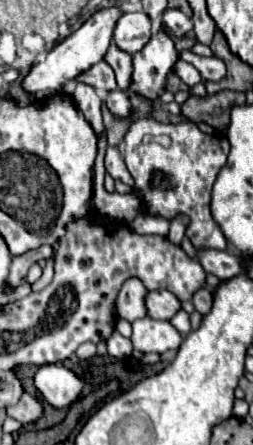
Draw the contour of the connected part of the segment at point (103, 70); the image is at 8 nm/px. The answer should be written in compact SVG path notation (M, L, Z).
M100 61L89 70L76 77L77 82L83 82L96 89L98 96L105 100L110 91L118 88L113 69L104 61Z

